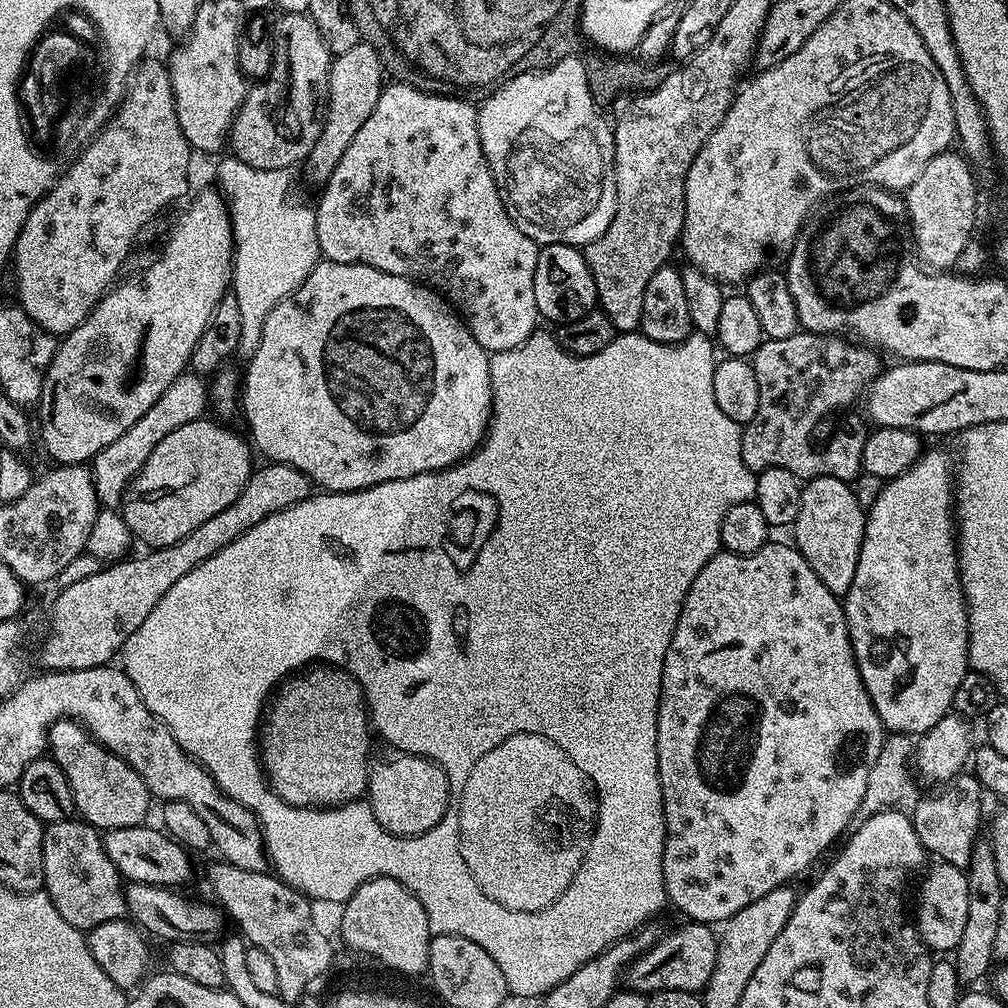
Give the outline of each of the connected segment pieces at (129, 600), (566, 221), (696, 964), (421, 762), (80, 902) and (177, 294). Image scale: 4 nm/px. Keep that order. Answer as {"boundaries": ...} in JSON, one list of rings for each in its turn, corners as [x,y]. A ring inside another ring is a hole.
{"boundaries":[[[[264,462],[261,468],[259,465],[253,471],[252,477],[242,490],[242,494],[238,494],[238,498],[234,498],[234,502],[230,502],[230,506],[226,506],[226,510],[214,514],[214,518],[210,518],[210,522],[202,522],[202,526],[198,526],[198,530],[190,530],[190,534],[186,534],[186,538],[182,538],[177,544],[171,544],[165,548],[153,548],[147,553],[149,556],[136,556],[133,560],[123,558],[109,563],[107,566],[100,566],[97,572],[92,572],[89,576],[84,576],[81,580],[66,585],[57,594],[56,601],[52,604],[52,621],[48,624],[48,637],[45,638],[44,649],[40,652],[40,660],[44,663],[43,667],[57,672],[69,672],[70,670],[103,668],[109,662],[115,661],[112,659],[115,656],[117,659],[126,638],[130,638],[130,634],[134,634],[134,630],[138,630],[138,626],[142,626],[142,622],[146,622],[146,614],[150,614],[150,610],[154,610],[154,606],[158,606],[162,594],[166,594],[166,590],[170,590],[170,586],[174,586],[174,582],[178,582],[178,578],[190,574],[190,570],[194,570],[194,566],[206,562],[206,558],[210,558],[214,554],[218,554],[218,550],[230,546],[230,542],[234,542],[234,538],[242,538],[242,534],[246,534],[246,530],[258,526],[258,522],[262,522],[262,518],[270,518],[270,514],[278,514],[298,502],[307,500],[309,496],[313,495],[313,492],[313,482],[306,474],[302,474],[302,470],[294,470],[294,466],[286,466],[285,464]]],[[[579,55],[563,56],[562,59],[549,63],[547,68],[523,72],[518,74],[512,80],[505,80],[495,90],[489,91],[483,97],[484,105],[479,105],[476,121],[480,131],[480,141],[482,150],[486,154],[486,162],[496,179],[496,185],[500,191],[502,202],[510,214],[510,218],[531,240],[535,240],[537,245],[545,244],[570,244],[573,246],[583,246],[594,242],[602,234],[606,234],[606,226],[614,218],[616,209],[616,179],[614,178],[614,138],[612,137],[613,125],[609,123],[599,112],[597,101],[594,99],[594,93],[588,85],[589,71],[588,65]],[[568,140],[572,140],[572,152],[564,152],[568,148]]],[[[684,922],[681,928],[659,937],[626,969],[627,987],[634,992],[651,994],[662,990],[686,990],[703,993],[710,974],[714,974],[717,933],[707,924]]],[[[400,754],[394,758],[371,771],[366,793],[368,803],[385,832],[398,837],[420,836],[444,817],[448,808],[448,779],[445,772],[425,756]]],[[[79,818],[47,825],[42,842],[42,866],[43,891],[47,892],[58,914],[62,914],[70,926],[89,930],[104,922],[123,920],[128,916],[125,881],[114,862],[110,862],[101,833],[92,825]]],[[[216,190],[200,192],[190,200],[172,224],[156,265],[144,280],[140,300],[105,298],[98,301],[95,310],[57,343],[38,405],[38,440],[44,443],[45,450],[56,459],[57,465],[91,461],[154,406],[166,388],[186,372],[192,351],[202,338],[218,302],[229,291],[233,246],[228,201]]]]}

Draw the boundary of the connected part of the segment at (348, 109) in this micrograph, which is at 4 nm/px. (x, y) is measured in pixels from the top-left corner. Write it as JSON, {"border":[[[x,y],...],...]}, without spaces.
{"border":[[[361,42],[333,59],[328,75],[326,111],[322,116],[318,142],[314,142],[314,148],[302,161],[304,176],[310,183],[322,186],[330,174],[334,174],[334,166],[338,166],[342,154],[346,154],[346,146],[354,142],[354,134],[362,130],[366,118],[370,118],[374,106],[378,106],[380,92],[385,86],[386,73],[374,46]]]}

